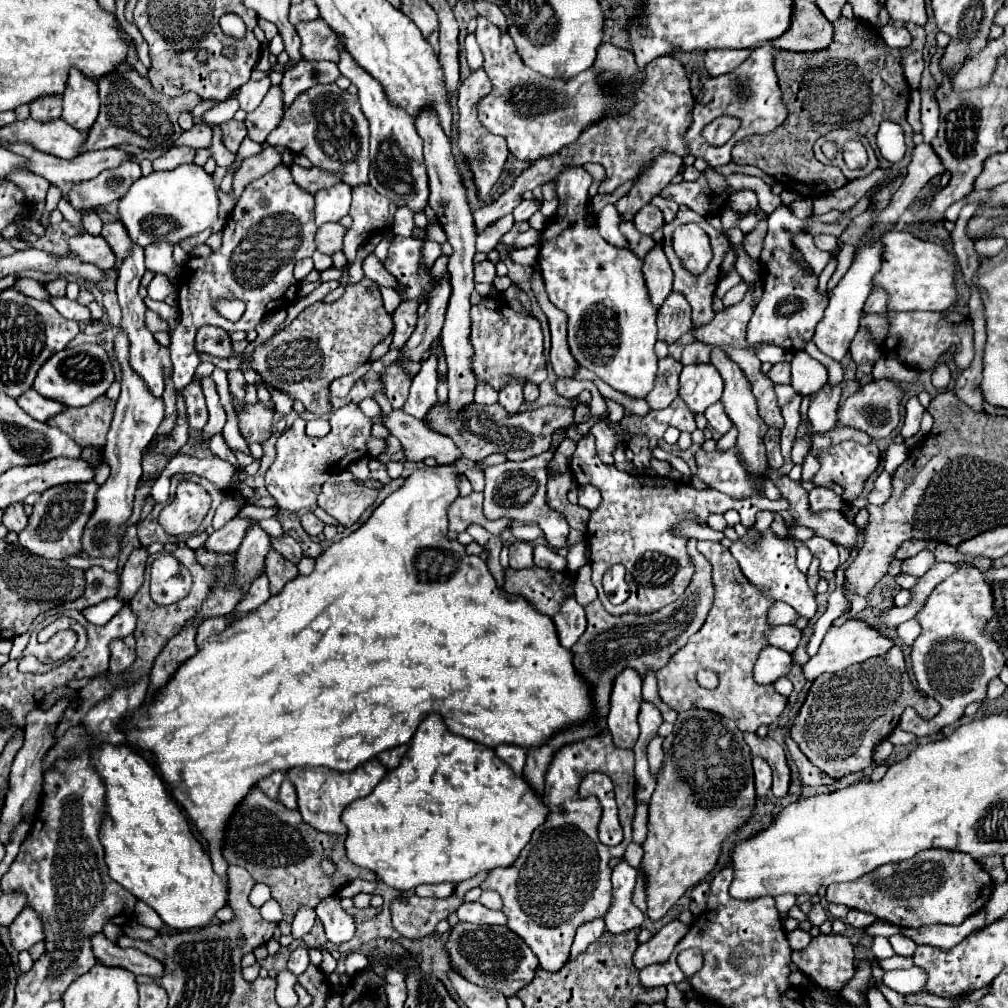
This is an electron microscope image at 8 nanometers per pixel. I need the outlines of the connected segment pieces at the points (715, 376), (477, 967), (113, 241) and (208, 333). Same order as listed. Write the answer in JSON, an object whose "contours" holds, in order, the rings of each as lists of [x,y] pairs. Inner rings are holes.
{"contours":[[[[690,364],[680,372],[680,398],[694,414],[704,412],[710,404],[720,400],[722,390],[722,376],[712,364]]],[[[458,922],[448,938],[446,944],[450,952],[452,966],[464,974],[464,978],[472,984],[494,988],[502,992],[506,998],[514,996],[522,990],[532,978],[538,968],[538,960],[534,952],[506,926],[476,926],[468,922]]],[[[120,220],[106,222],[102,226],[102,236],[106,238],[106,242],[110,244],[112,252],[116,254],[116,266],[114,268],[118,268],[120,266],[120,256],[124,256],[124,252],[128,252],[128,244],[132,244],[130,236],[128,236],[128,232],[124,228],[124,224]]],[[[204,326],[196,332],[196,350],[198,352],[208,352],[214,356],[230,356],[232,346],[226,330],[216,328],[216,326]]]]}

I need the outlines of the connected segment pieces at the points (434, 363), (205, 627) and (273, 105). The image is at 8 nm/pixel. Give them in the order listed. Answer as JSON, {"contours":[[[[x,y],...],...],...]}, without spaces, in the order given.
{"contours":[[[[438,342],[436,346],[430,348],[430,356],[424,360],[420,374],[416,374],[416,382],[412,382],[410,396],[406,400],[404,410],[420,420],[426,420],[428,408],[436,404],[436,382],[438,382],[438,350],[442,350],[442,344]]],[[[206,618],[196,634],[196,646],[200,648],[204,644],[204,640],[208,640],[210,636],[222,634],[226,630],[226,620],[224,618]]],[[[274,84],[270,86],[262,104],[246,116],[244,124],[248,128],[248,136],[262,144],[266,136],[280,124],[282,114],[284,114],[284,92],[280,84]]]]}

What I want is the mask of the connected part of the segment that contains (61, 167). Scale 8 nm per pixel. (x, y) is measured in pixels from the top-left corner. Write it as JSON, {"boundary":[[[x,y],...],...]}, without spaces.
{"boundary":[[[4,144],[4,148],[8,150],[14,150],[16,154],[20,156],[28,156],[28,160],[32,160],[32,168],[26,168],[42,178],[46,178],[50,184],[58,186],[60,192],[62,192],[62,198],[66,202],[70,202],[70,190],[76,186],[76,184],[82,184],[86,180],[92,180],[96,178],[102,170],[110,170],[110,168],[118,168],[120,164],[128,162],[132,158],[130,152],[124,152],[120,148],[104,148],[104,150],[92,150],[92,152],[86,152],[84,156],[76,156],[72,160],[62,160],[62,158],[56,158],[56,156],[50,156],[50,154],[44,154],[44,152],[36,152],[34,148],[28,148],[28,144]]]}

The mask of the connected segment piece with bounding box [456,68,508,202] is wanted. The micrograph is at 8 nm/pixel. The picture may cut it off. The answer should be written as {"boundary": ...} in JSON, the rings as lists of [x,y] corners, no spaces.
{"boundary":[[[484,68],[470,72],[468,78],[462,82],[462,86],[458,88],[458,140],[456,140],[456,146],[460,148],[460,152],[466,158],[466,164],[470,166],[478,198],[482,202],[488,200],[494,184],[498,182],[500,174],[504,172],[504,164],[506,164],[506,158],[508,158],[508,146],[506,146],[504,136],[496,136],[496,134],[488,132],[478,120],[476,102],[478,102],[480,96],[486,96],[490,92],[492,92],[492,82],[490,82]]]}

